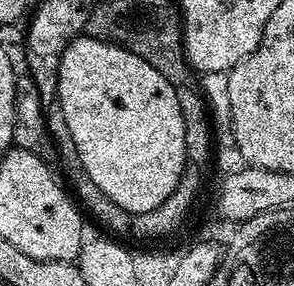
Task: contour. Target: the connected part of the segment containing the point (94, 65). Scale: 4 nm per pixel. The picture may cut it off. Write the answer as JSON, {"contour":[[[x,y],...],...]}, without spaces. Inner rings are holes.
{"contour":[[[74,38],[59,58],[57,109],[65,116],[65,124],[69,124],[69,136],[73,136],[77,156],[89,180],[93,180],[113,204],[133,215],[147,214],[169,200],[188,163],[185,120],[181,116],[181,104],[177,104],[175,88],[153,64],[101,38]]]}

